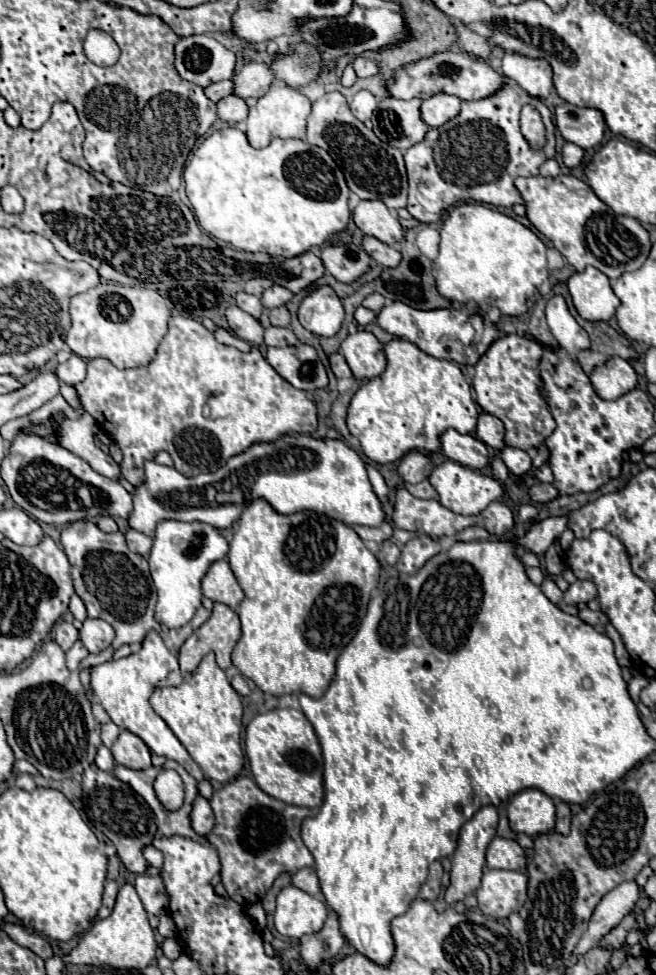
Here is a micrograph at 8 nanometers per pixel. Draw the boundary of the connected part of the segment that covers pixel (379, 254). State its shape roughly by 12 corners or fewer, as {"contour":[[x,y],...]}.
{"contour":[[365,236],[365,252],[379,264],[395,268],[401,252]]}

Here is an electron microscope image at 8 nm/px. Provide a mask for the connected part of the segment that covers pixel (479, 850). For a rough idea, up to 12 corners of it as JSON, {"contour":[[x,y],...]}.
{"contour":[[483,806],[459,830],[445,902],[481,884],[499,810]]}

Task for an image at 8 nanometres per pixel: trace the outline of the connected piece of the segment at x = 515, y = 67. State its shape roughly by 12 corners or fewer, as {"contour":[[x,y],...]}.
{"contour":[[503,56],[501,72],[529,96],[545,100],[553,88],[543,58]]}

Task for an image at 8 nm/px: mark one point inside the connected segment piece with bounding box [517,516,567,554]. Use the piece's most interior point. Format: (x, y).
(540, 536)

